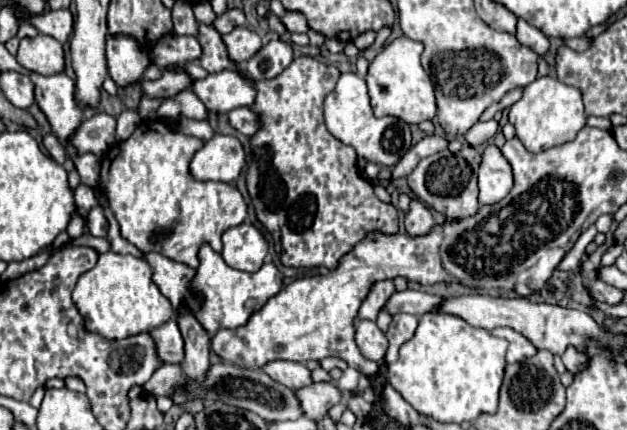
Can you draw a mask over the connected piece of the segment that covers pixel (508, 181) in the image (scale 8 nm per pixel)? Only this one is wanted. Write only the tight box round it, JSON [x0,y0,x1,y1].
[478,143,512,205]

